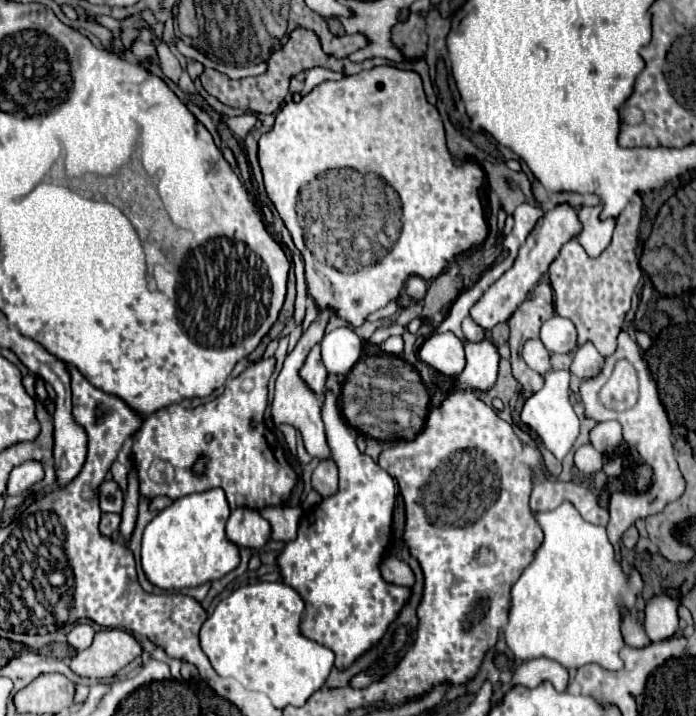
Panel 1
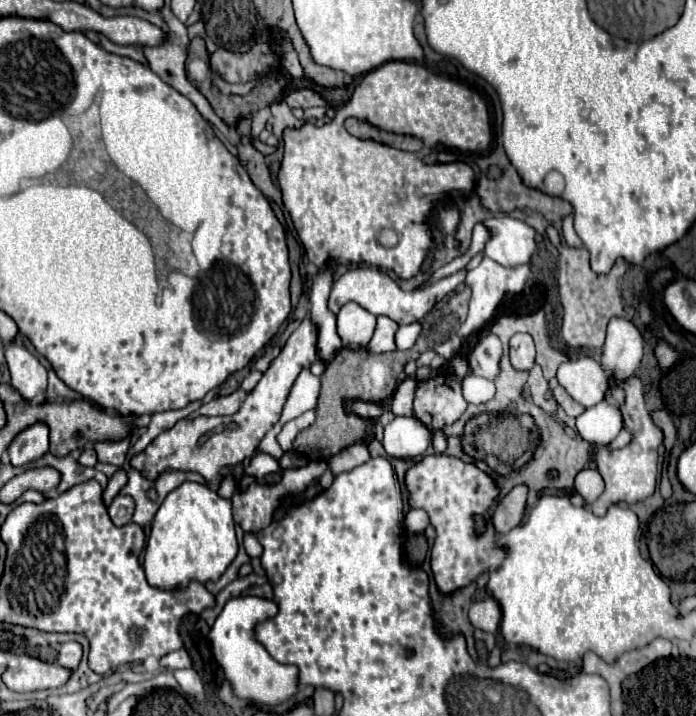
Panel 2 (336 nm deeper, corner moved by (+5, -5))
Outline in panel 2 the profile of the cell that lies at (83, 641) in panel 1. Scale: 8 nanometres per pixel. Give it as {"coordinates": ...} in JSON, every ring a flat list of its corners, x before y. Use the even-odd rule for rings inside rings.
{"coordinates":[[70,641,70,643,62,643,56,661,60,667,74,671,80,663,80,657,82,657,82,645,76,641]]}

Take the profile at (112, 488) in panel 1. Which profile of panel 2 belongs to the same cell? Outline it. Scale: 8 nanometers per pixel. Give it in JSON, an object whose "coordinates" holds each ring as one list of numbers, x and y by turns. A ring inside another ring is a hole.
{"coordinates":[[116,495,114,501,108,507,108,515,112,519,112,523,116,527,122,527,126,523,132,521,132,513,134,513,134,499,130,495]]}

